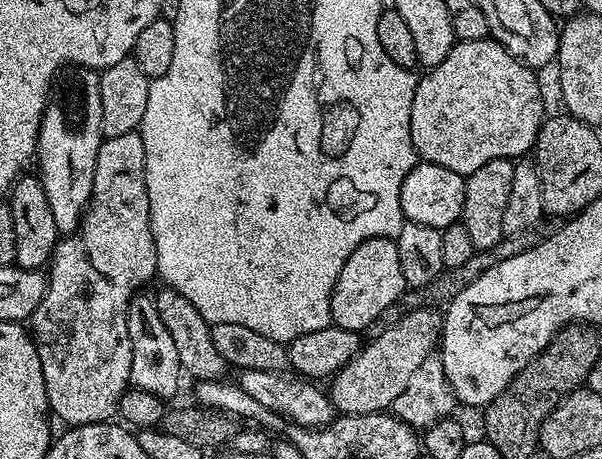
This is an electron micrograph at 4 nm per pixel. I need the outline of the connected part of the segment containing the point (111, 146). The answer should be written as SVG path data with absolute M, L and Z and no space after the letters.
M136 131L125 135L104 137L97 151L97 167L93 175L93 191L91 200L79 223L79 228L74 233L68 233L55 244L55 253L51 256L49 270L46 274L47 290L33 315L29 319L29 332L31 339L37 347L37 355L41 359L41 375L45 375L45 395L47 408L64 421L64 426L77 425L102 425L110 422L119 412L121 395L131 385L131 364L133 363L133 347L129 343L129 327L127 326L127 312L129 303L140 292L139 289L152 276L157 273L157 247L153 243L151 230L151 212L149 211L149 191L145 183L145 143L142 132Z

